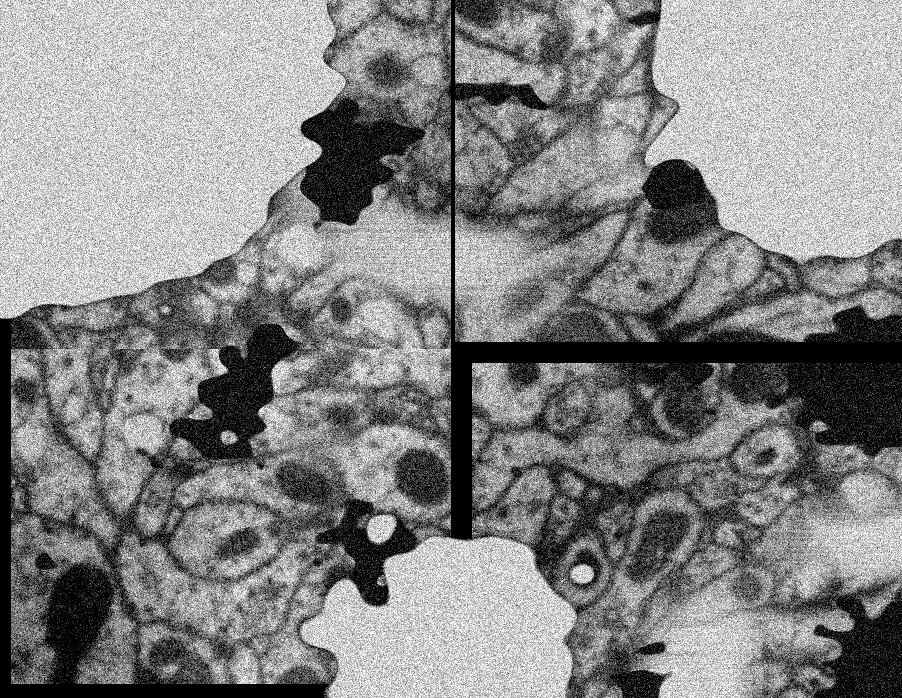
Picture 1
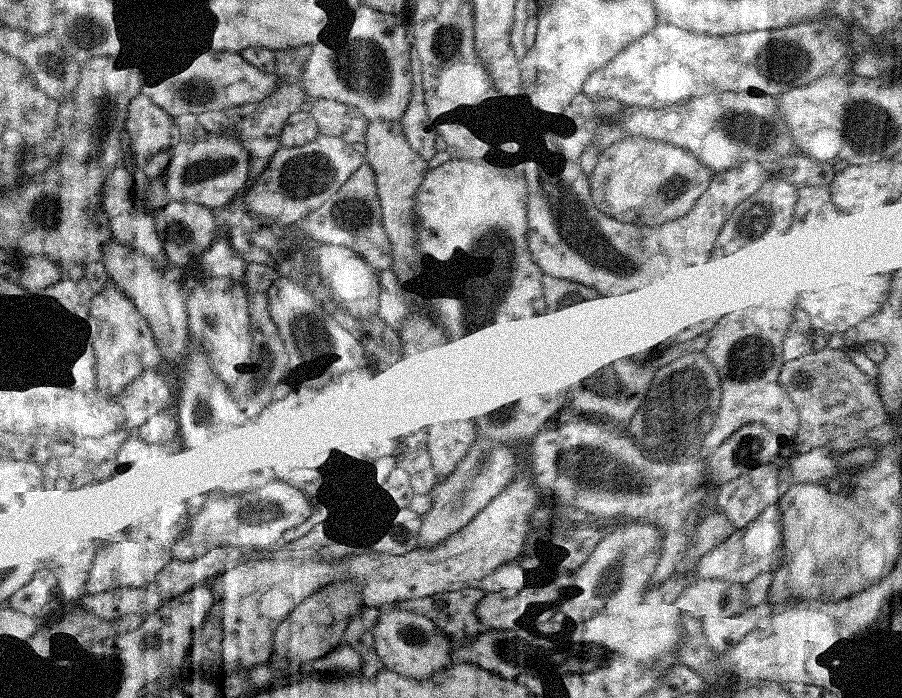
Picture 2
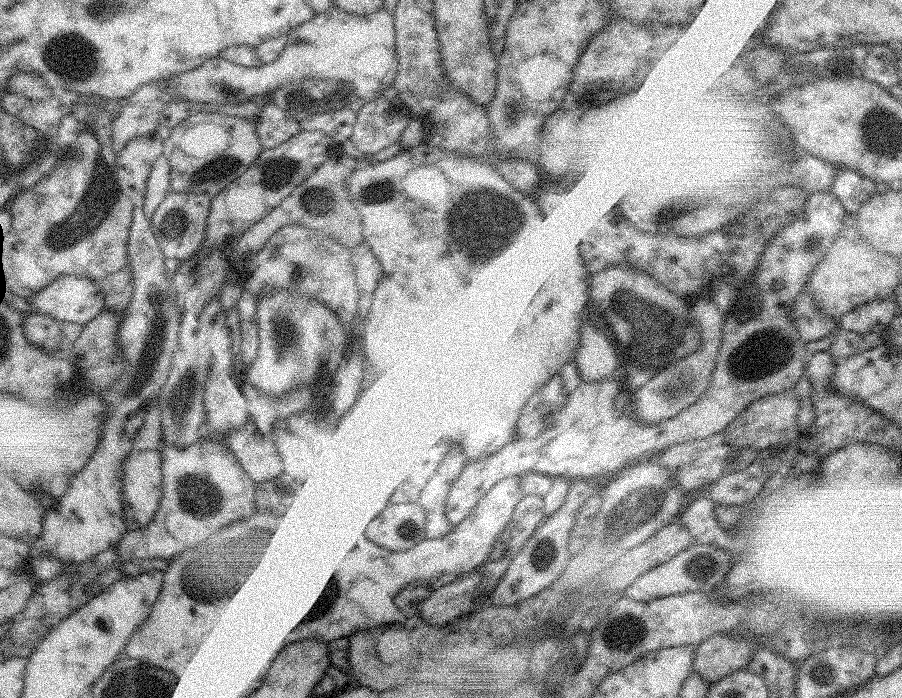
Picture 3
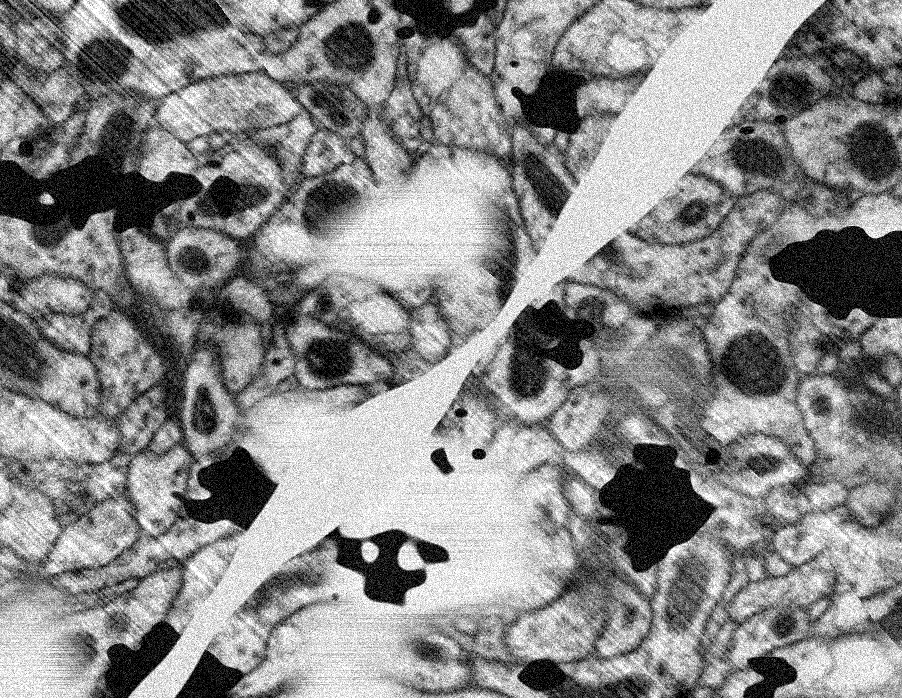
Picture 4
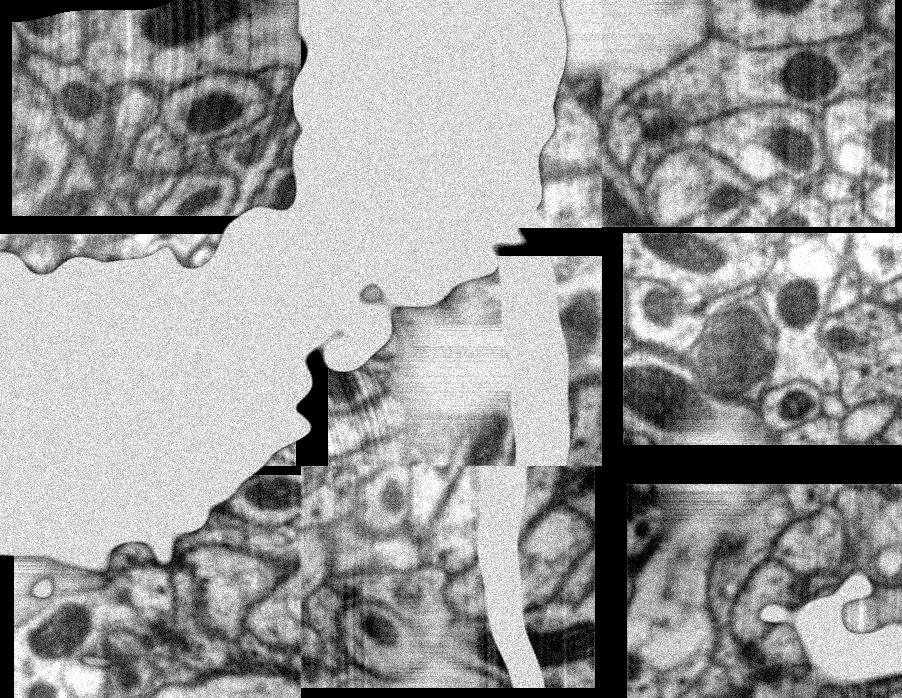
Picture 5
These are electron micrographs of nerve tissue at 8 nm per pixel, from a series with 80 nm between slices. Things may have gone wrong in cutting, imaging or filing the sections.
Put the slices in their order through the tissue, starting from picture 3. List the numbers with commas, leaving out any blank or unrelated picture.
3, 1, 4, 2, 5

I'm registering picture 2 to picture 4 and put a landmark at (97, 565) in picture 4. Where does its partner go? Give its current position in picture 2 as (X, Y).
(131, 584)

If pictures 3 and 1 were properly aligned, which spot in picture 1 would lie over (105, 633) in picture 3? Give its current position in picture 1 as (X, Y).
(550, 278)

